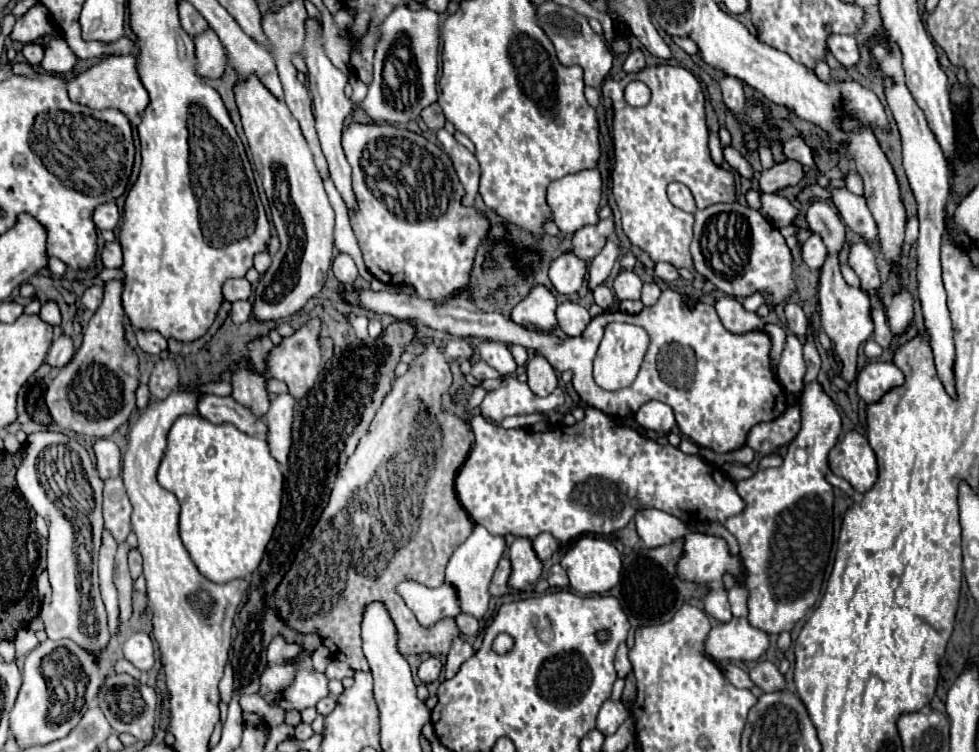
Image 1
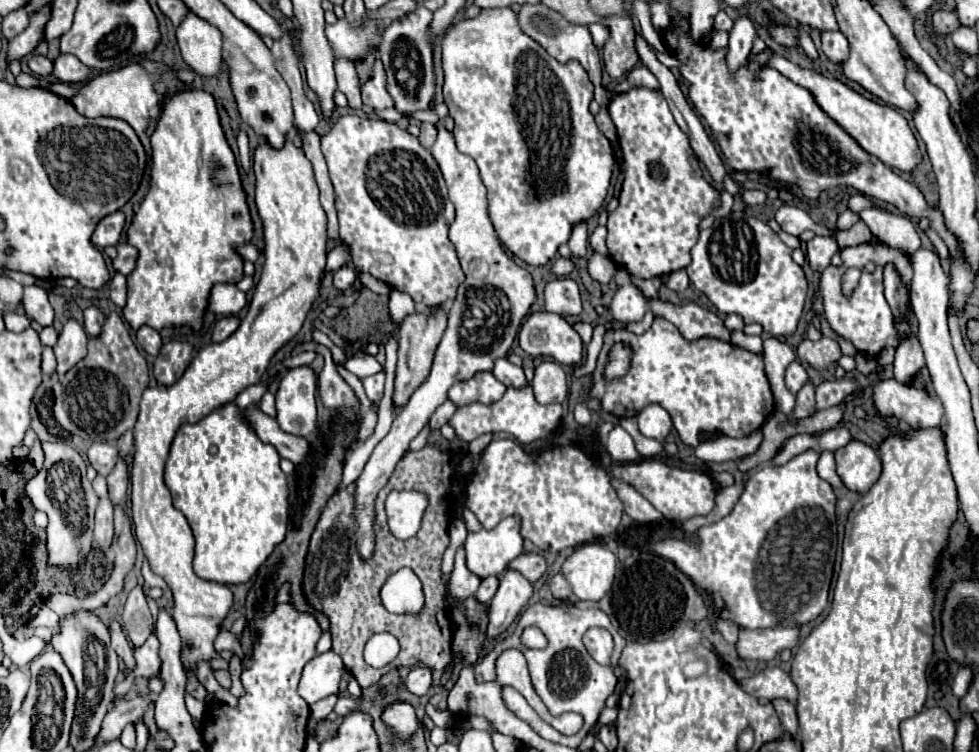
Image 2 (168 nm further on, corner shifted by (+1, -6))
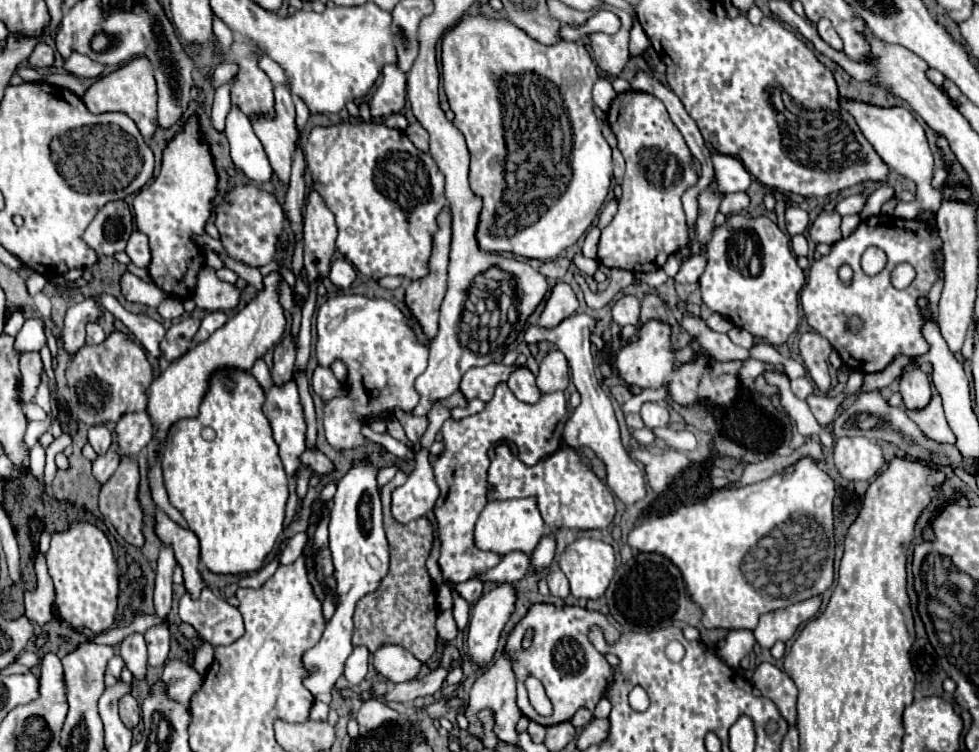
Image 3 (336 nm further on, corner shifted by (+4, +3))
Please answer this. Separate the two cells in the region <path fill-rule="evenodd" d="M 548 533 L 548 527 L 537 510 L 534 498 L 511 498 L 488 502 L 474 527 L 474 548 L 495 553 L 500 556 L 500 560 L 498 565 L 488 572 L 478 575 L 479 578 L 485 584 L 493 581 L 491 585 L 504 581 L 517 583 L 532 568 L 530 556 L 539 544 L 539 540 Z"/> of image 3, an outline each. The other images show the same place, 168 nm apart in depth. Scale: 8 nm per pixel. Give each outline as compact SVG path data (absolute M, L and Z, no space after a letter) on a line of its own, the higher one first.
M532 497L511 498L505 501L491 501L485 505L474 527L474 548L503 556L511 551L522 551L531 556L539 540L549 530L537 510Z
M511 551L500 556L498 565L495 565L488 572L478 575L485 584L493 581L491 585L496 585L504 581L517 583L523 579L532 568L530 556L522 551Z

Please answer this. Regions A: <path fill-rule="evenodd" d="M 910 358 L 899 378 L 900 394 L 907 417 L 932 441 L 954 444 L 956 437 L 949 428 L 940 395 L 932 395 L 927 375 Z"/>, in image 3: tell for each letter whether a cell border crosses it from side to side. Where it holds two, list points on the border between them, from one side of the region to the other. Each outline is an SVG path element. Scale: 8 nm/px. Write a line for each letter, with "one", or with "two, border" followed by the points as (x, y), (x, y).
A: two, border (932, 395), (928, 403), (920, 408), (904, 407)

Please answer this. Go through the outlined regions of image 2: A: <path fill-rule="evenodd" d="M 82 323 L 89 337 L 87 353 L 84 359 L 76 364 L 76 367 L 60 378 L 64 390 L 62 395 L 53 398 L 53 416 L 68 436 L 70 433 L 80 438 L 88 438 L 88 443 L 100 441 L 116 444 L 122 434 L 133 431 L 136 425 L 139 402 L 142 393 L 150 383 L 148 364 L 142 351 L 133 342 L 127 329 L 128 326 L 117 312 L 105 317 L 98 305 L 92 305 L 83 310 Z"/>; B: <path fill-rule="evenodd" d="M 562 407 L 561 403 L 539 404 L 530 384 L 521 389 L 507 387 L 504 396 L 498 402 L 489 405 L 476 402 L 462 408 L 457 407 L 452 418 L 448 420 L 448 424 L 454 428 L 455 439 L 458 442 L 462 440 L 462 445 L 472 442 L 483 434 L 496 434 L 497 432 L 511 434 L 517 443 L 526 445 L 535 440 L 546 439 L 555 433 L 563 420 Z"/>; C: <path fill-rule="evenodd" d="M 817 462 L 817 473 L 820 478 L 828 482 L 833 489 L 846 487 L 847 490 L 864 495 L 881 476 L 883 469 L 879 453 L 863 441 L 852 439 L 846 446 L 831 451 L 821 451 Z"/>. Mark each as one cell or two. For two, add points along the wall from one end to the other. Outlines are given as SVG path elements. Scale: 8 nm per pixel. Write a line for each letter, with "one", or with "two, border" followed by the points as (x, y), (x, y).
A: two, border (105, 317), (101, 325), (101, 333), (97, 337), (89, 337)
B: one
C: two, border (834, 452), (835, 470), (843, 486)

